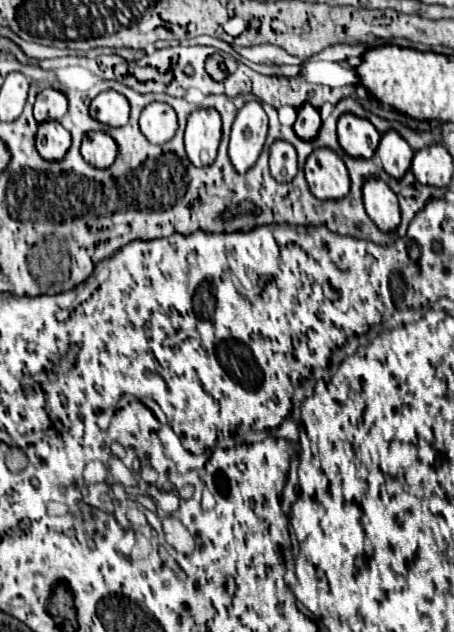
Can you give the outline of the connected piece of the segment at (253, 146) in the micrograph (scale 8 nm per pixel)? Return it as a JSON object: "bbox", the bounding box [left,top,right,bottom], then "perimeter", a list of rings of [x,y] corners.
{"bbox":[230,100,268,174],"perimeter":[[[258,100],[246,102],[238,112],[230,134],[230,160],[240,174],[256,162],[264,146],[266,132],[268,116],[262,110],[262,104]]]}

